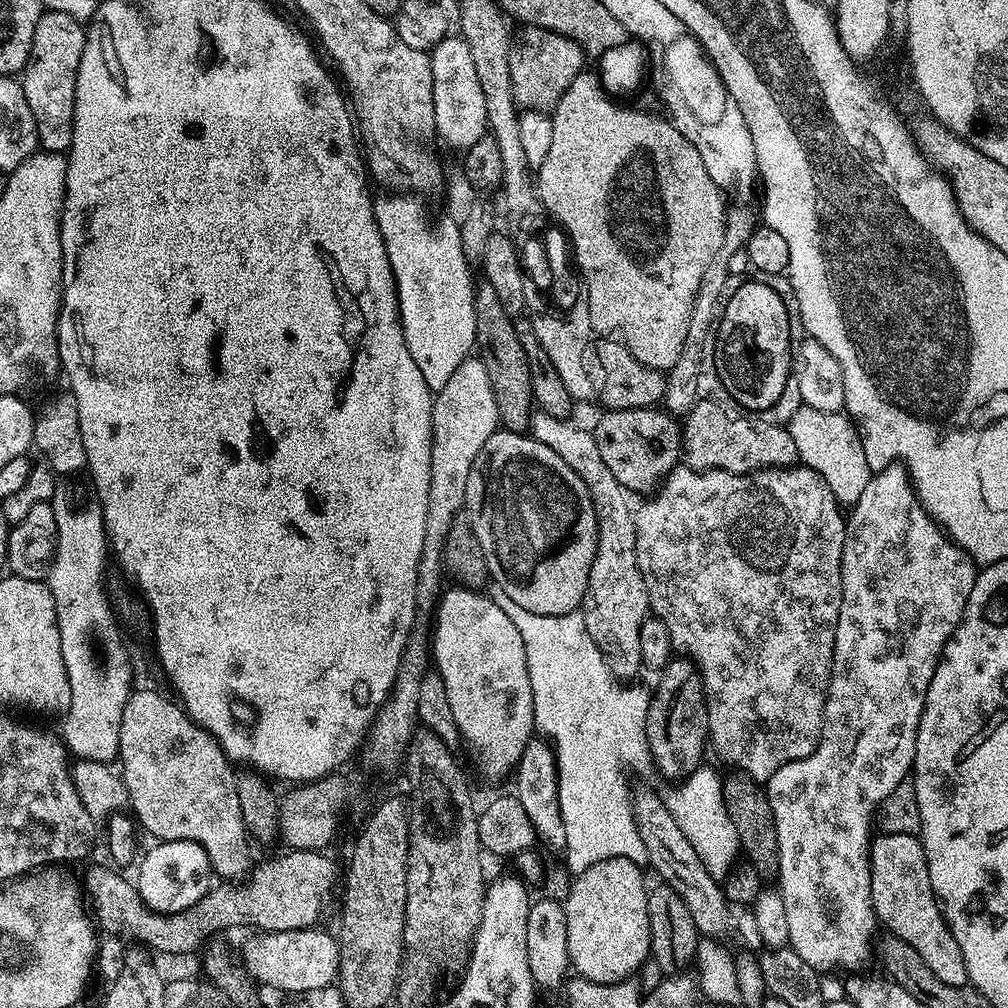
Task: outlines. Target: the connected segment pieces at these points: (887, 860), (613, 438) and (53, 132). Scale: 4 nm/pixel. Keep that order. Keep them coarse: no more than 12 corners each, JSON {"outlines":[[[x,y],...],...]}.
{"outlines":[[[919,835],[870,850],[877,921],[940,981],[968,984]],[[613,408],[591,429],[629,493],[655,493],[681,463],[681,421]],[[45,11],[22,87],[43,151],[67,153],[86,28]]]}

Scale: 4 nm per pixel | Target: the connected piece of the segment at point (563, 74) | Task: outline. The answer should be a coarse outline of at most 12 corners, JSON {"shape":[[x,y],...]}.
{"shape":[[531,26],[508,49],[521,109],[551,113],[585,71],[578,44]]}

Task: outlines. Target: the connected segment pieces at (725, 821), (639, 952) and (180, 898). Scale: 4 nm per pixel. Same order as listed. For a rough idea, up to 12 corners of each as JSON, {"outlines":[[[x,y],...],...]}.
{"outlines":[[[701,766],[662,796],[708,873],[741,851],[721,774]],[[624,857],[564,898],[569,965],[629,979],[651,955],[648,886]],[[161,840],[134,875],[154,912],[182,912],[209,890],[193,840]]]}

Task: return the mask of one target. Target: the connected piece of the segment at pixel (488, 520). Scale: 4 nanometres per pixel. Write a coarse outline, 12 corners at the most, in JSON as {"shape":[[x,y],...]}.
{"shape":[[498,430],[463,511],[522,610],[583,605],[596,504],[550,446]]}

